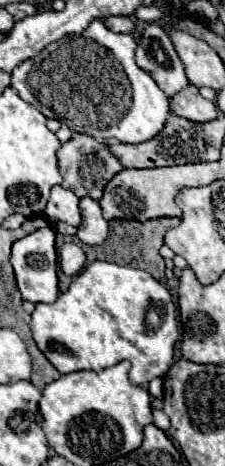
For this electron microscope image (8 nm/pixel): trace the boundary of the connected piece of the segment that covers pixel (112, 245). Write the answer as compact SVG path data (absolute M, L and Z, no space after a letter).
M155 218L155 220L147 220L147 222L137 222L137 220L111 220L109 224L109 238L99 244L99 246L87 246L83 244L77 236L65 236L65 242L73 242L77 246L81 246L87 254L89 262L95 260L107 260L107 262L115 262L119 266L133 266L133 268L141 268L145 272L149 272L155 280L161 280L165 274L165 262L159 254L159 248L163 246L163 234L177 226L181 220L179 218Z

